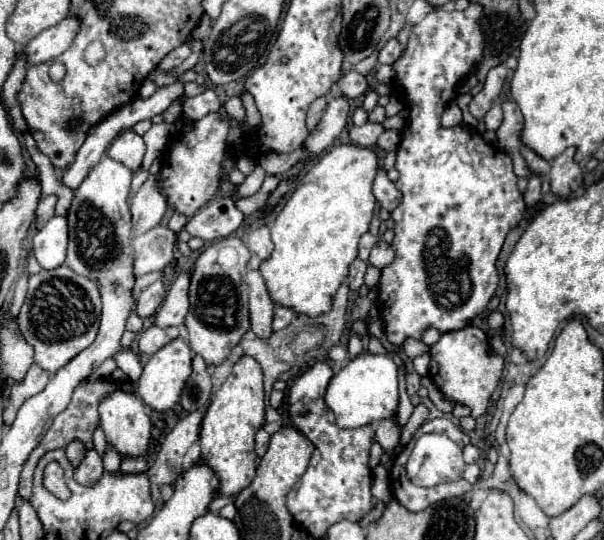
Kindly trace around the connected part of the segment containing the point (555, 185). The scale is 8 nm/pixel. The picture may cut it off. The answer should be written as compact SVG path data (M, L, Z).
M574 147L566 149L562 155L550 161L550 191L562 199L574 193L582 185L582 169L574 161Z

